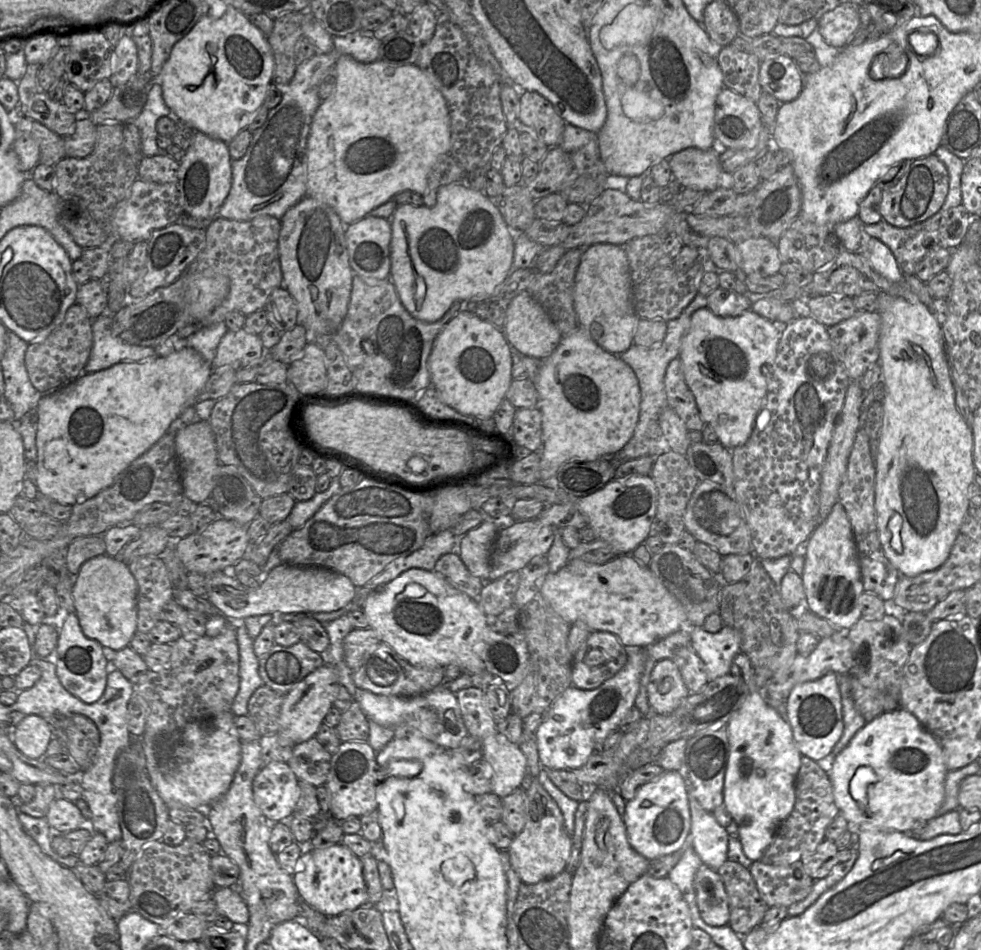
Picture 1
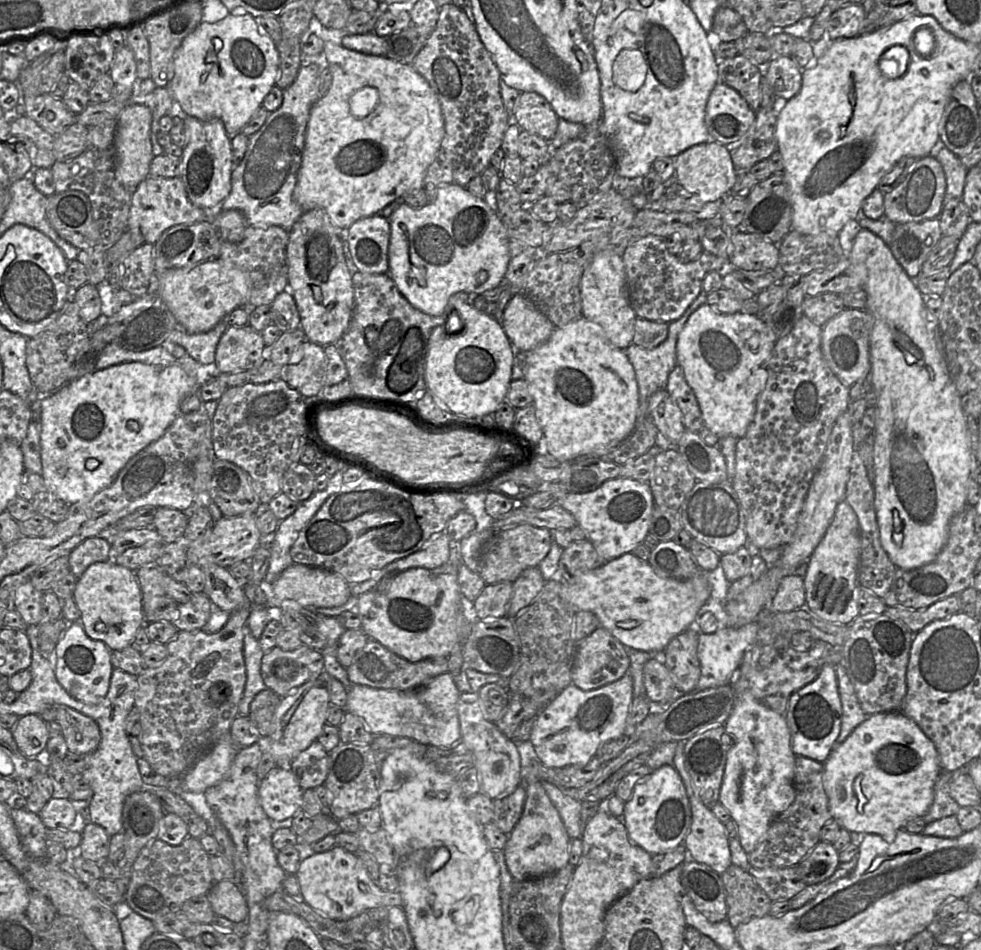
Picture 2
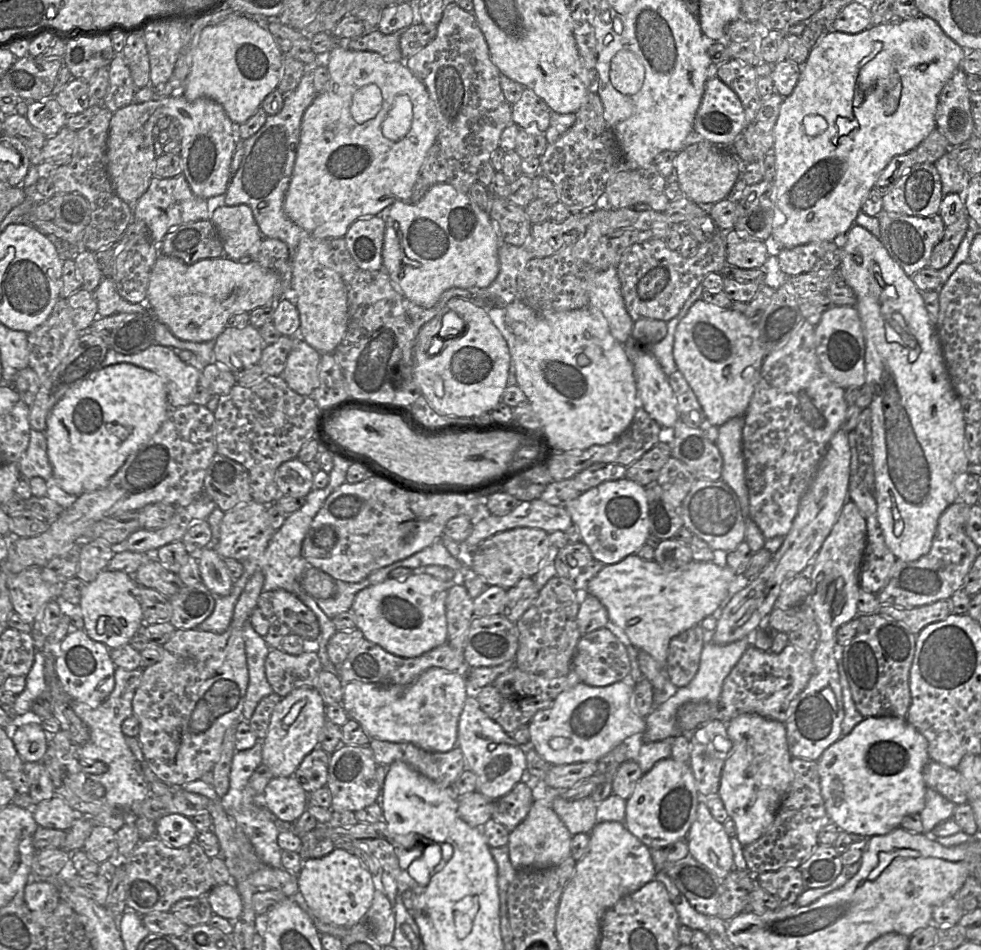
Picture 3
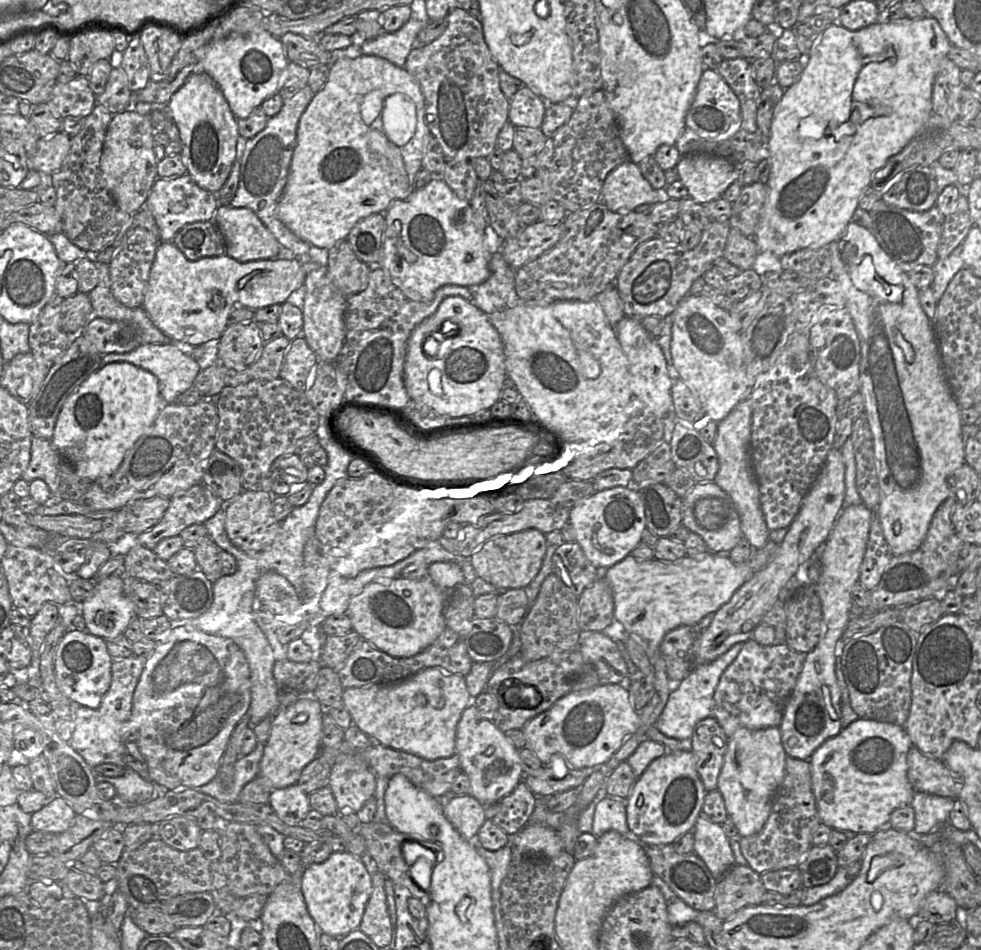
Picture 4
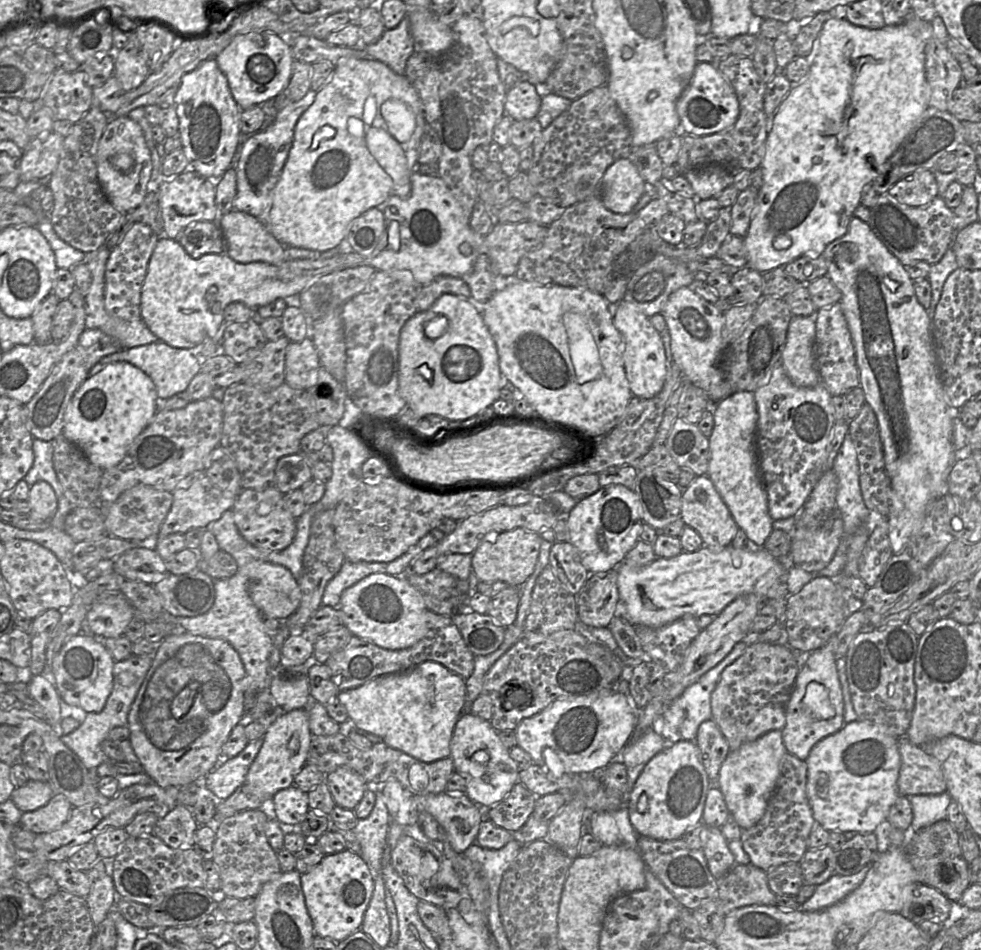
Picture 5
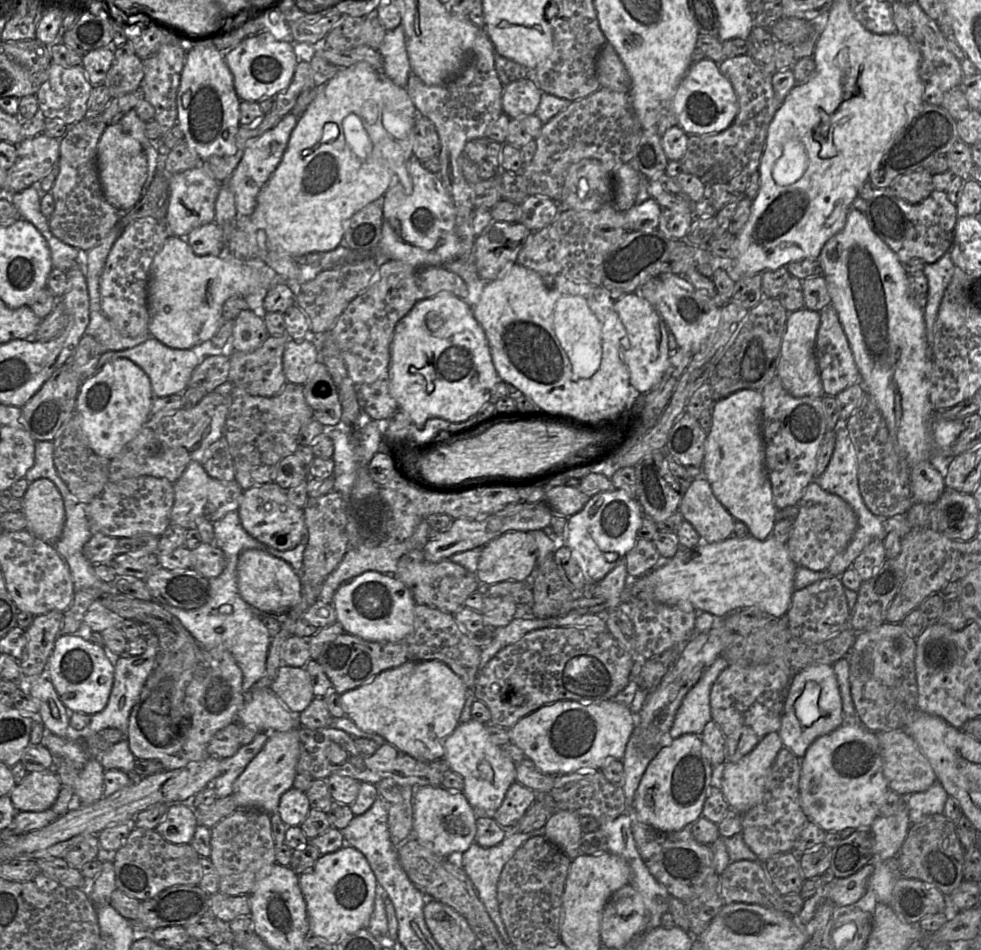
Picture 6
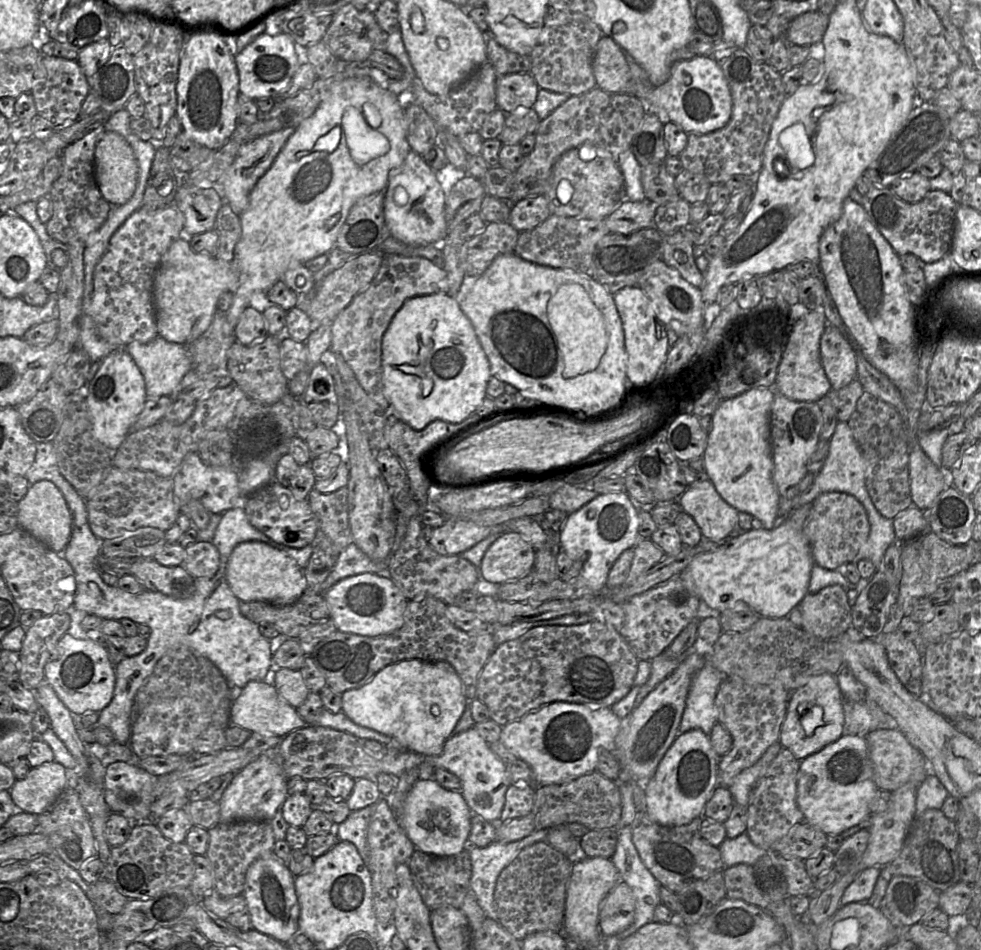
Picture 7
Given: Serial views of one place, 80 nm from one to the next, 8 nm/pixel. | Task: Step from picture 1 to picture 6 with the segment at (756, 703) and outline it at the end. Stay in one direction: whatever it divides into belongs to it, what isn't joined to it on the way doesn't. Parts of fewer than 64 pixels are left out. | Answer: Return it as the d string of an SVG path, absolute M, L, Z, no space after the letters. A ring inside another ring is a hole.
M771 732L738 762L723 764L720 790L731 809L743 815L760 802L771 766L783 747L778 732Z

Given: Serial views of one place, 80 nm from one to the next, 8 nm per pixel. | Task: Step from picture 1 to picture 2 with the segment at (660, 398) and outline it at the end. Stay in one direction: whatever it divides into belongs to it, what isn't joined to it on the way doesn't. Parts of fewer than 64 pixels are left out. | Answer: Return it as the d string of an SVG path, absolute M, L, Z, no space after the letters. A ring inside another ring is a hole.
M701 290L697 298L689 305L683 315L675 321L668 323L668 335L667 338L658 346L646 349L639 347L631 343L625 353L632 364L635 373L636 380L638 382L639 389L639 406L638 415L649 416L648 400L650 396L657 390L666 389L666 384L668 380L669 373L677 365L676 357L676 343L677 338L681 330L683 329L689 316L701 305L707 303L707 294Z

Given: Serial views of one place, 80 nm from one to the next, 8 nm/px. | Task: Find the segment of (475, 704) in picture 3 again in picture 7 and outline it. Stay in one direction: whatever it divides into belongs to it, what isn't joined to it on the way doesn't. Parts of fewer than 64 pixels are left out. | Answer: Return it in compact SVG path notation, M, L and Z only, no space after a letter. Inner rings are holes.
M474 727L448 738L443 752L438 756L424 756L424 760L435 768L444 768L455 774L461 781L461 790L473 815L497 823L505 803L505 794L511 785L507 765L491 750L490 745Z

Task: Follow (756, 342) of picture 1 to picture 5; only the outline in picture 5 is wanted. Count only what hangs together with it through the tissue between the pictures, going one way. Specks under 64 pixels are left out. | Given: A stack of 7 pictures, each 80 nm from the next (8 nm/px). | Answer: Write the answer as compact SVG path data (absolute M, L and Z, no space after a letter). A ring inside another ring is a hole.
M681 287L673 292L661 314L670 332L673 360L682 375L693 385L704 390L711 403L718 403L733 394L720 368L720 359L724 351L721 335L724 314L689 287Z

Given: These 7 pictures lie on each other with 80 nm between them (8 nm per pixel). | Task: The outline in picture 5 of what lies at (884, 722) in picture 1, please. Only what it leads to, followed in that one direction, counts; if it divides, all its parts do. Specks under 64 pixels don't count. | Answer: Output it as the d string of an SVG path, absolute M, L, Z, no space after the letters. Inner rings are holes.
M856 720L847 724L836 733L817 742L806 758L806 794L813 817L828 832L847 831L861 834L872 833L877 826L887 820L889 810L899 797L898 776L901 757L898 739L887 733L885 728L867 720Z

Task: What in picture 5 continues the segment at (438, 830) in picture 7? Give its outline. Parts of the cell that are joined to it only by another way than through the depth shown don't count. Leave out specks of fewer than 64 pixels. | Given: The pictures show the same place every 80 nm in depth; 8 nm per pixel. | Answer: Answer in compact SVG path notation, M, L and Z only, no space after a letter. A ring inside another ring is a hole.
M427 794L418 797L421 810L435 818L443 829L451 848L460 854L476 843L485 811L466 794Z

